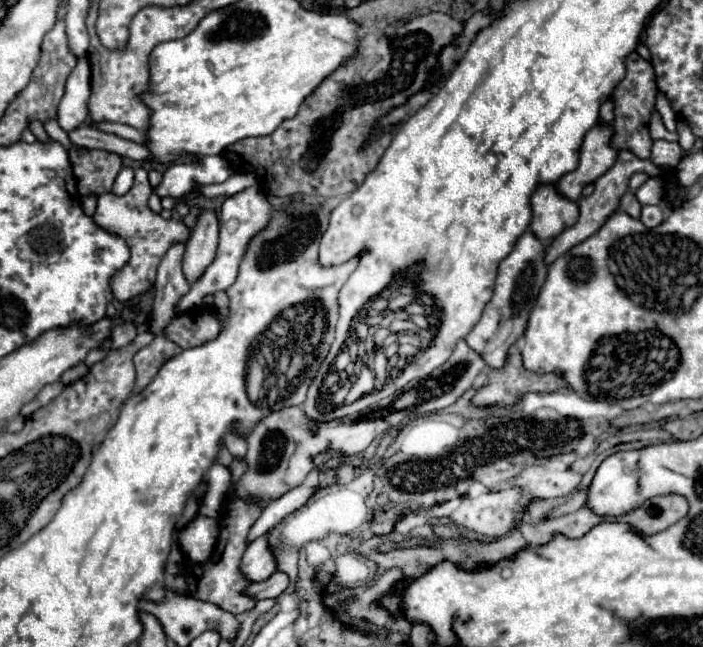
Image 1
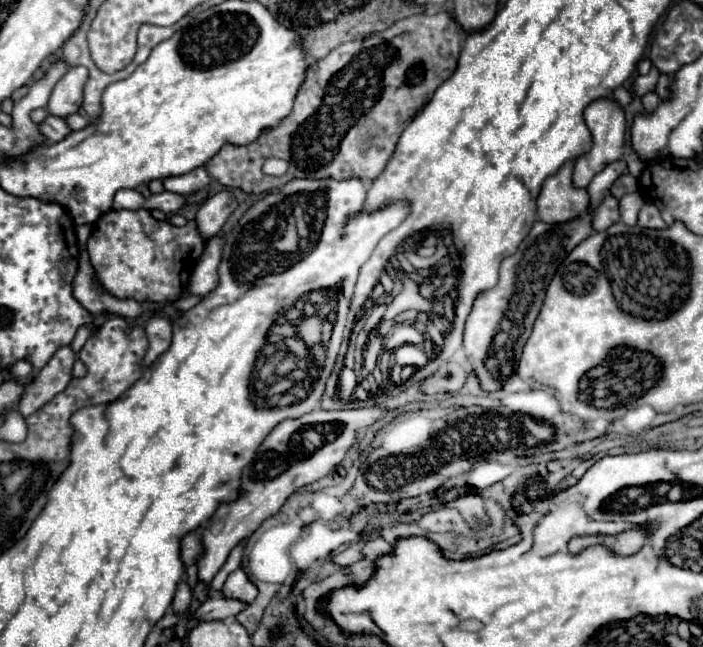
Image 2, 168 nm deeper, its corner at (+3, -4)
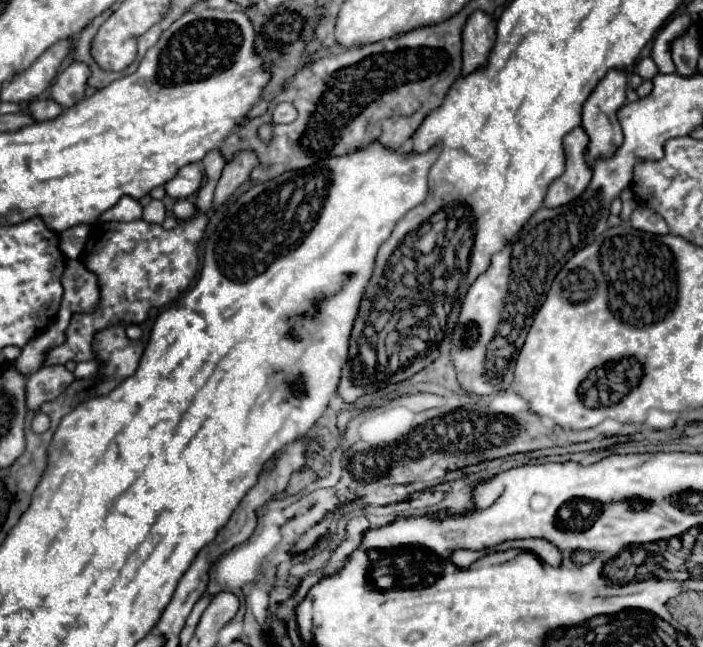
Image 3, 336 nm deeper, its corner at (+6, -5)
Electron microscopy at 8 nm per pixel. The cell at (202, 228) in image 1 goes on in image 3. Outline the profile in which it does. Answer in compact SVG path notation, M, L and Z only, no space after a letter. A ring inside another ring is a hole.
M242 150L234 154L230 162L226 162L222 176L218 180L216 192L214 192L214 208L222 206L244 182L248 182L250 172L258 166L258 158L254 150Z

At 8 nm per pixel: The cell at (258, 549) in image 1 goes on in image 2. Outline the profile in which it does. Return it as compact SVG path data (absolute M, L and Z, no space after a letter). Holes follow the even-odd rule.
M239 567L237 571L233 571L233 573L227 577L221 595L223 595L223 597L235 597L235 599L241 599L241 601L251 603L251 601L257 597L257 587L255 587L255 583L251 581L251 577L247 575L247 571Z

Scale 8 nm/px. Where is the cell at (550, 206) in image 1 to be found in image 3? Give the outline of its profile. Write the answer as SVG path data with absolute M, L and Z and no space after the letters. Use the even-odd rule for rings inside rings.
M582 126L574 128L564 136L566 170L560 178L556 178L550 184L548 194L544 198L544 206L556 208L568 204L586 190L588 182L592 180L592 168L586 162L586 150L588 150L588 134L584 132Z

